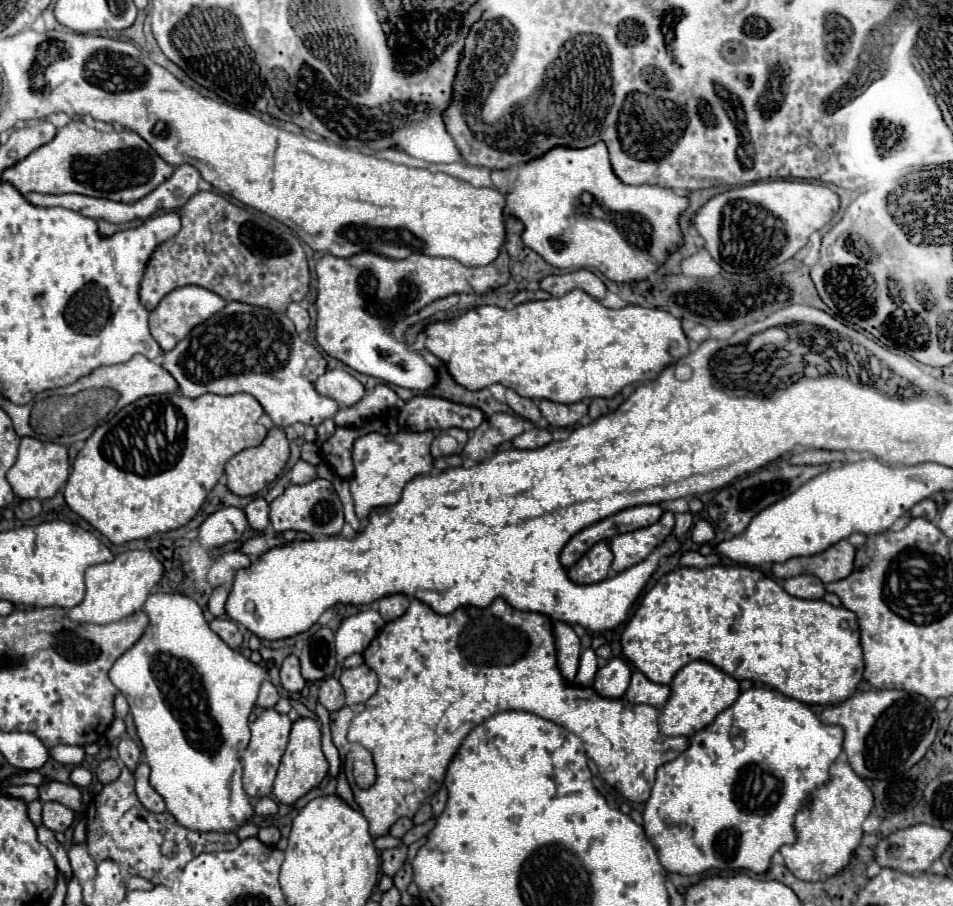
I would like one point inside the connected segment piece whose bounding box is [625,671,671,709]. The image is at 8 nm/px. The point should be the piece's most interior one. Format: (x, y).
(642, 690)

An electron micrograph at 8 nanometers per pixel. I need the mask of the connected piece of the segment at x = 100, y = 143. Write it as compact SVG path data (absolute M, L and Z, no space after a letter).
M71 121L63 129L57 131L55 139L49 141L47 145L39 147L33 151L27 159L19 161L13 165L13 169L5 169L1 175L3 181L9 181L15 185L23 195L37 191L37 193L81 193L89 197L103 197L111 201L121 201L121 203L135 203L143 195L149 195L153 189L157 189L163 181L173 175L173 167L165 163L137 133L133 131L97 131L93 127L87 127L83 121Z

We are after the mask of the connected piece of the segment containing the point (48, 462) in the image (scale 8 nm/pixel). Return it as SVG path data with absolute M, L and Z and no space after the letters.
M23 437L19 445L19 455L15 465L7 473L7 481L11 483L15 495L21 499L51 499L69 477L69 453L67 447L55 443L41 443L33 437Z

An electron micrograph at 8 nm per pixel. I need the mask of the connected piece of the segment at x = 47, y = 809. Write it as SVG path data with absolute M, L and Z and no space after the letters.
M43 803L43 825L51 831L67 831L77 819L73 809L61 803Z

